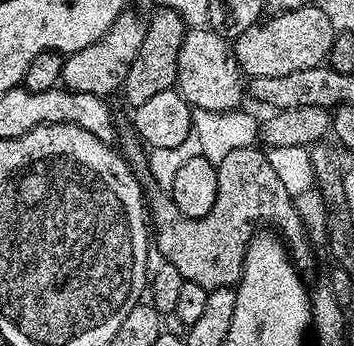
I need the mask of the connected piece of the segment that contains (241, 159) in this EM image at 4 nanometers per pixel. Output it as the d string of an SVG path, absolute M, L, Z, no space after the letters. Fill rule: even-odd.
M257 145L236 148L225 156L218 167L218 191L212 212L203 218L184 218L169 193L157 188L148 194L148 218L152 223L152 234L156 239L156 250L165 261L176 264L180 276L192 284L200 284L205 290L237 287L242 279L242 265L251 238L258 226L274 226L284 239L293 261L305 268L310 262L310 246L306 243L308 227L302 223L302 214L295 199L287 192L275 169L269 164L265 149Z

